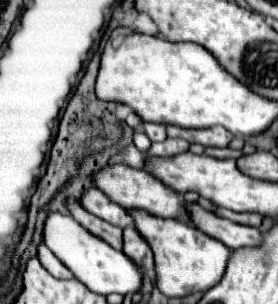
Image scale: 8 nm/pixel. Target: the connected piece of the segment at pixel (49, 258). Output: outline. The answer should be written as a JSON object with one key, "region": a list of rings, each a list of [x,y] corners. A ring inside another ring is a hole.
{"region":[[[45,244],[39,246],[39,260],[41,260],[41,264],[43,264],[55,278],[65,278],[65,280],[75,278],[67,268],[63,268],[63,264],[57,260],[57,256],[55,256]]]}

